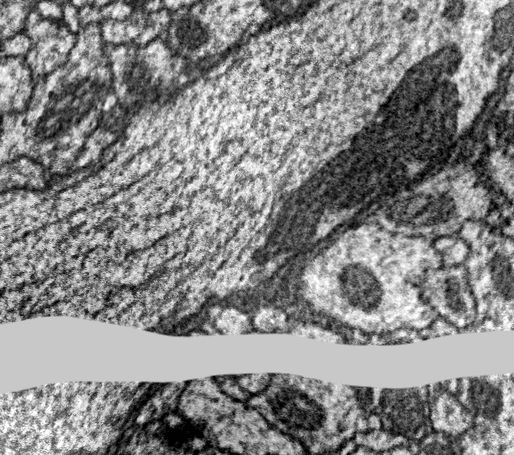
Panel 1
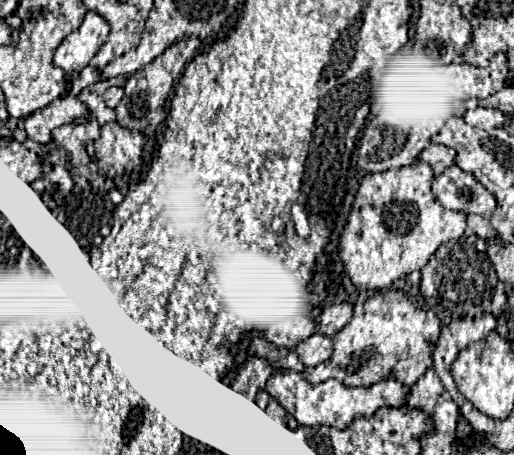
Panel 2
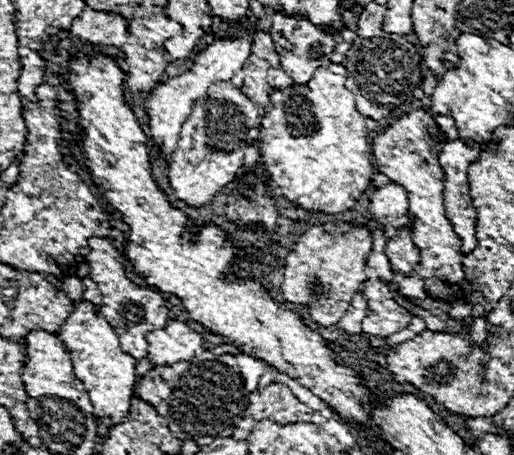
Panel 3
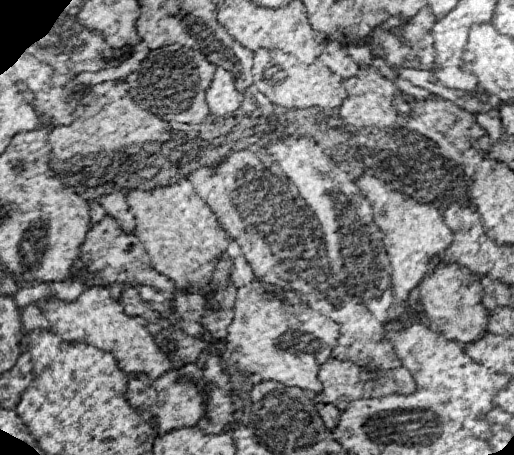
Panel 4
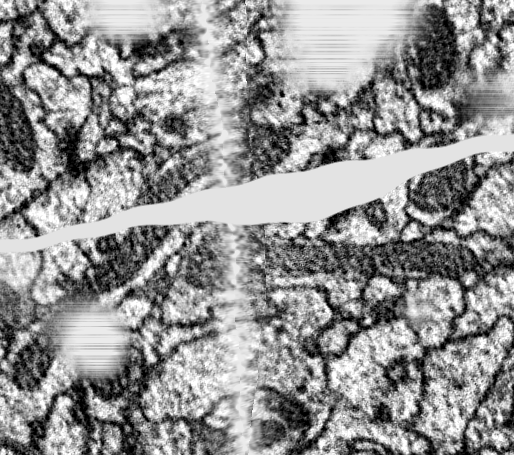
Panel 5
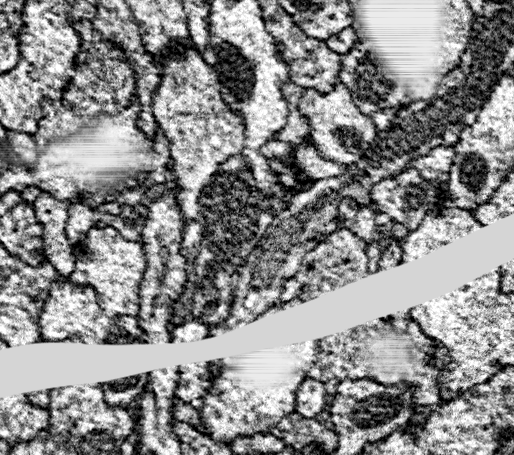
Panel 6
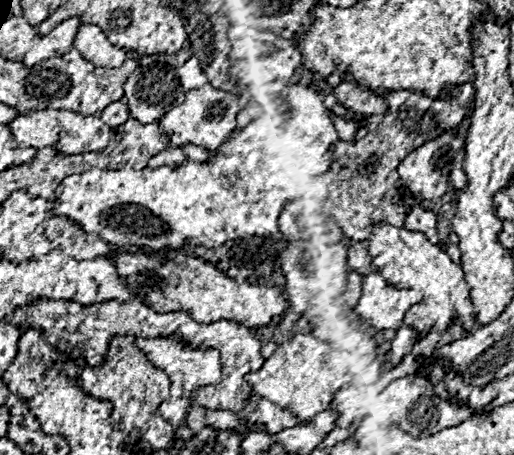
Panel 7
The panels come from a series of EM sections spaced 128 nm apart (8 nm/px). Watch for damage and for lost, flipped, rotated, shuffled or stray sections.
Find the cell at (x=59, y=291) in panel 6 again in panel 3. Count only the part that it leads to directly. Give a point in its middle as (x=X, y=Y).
(x=107, y=372)

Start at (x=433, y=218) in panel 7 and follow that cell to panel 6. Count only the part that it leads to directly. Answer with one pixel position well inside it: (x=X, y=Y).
(x=312, y=400)

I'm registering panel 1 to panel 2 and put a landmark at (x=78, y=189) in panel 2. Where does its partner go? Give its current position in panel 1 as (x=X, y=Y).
(x=99, y=110)

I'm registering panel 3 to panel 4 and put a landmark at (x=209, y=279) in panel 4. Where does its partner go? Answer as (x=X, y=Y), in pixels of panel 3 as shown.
(x=325, y=234)

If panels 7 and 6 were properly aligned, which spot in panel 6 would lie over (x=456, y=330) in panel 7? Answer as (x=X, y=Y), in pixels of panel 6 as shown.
(x=188, y=453)

